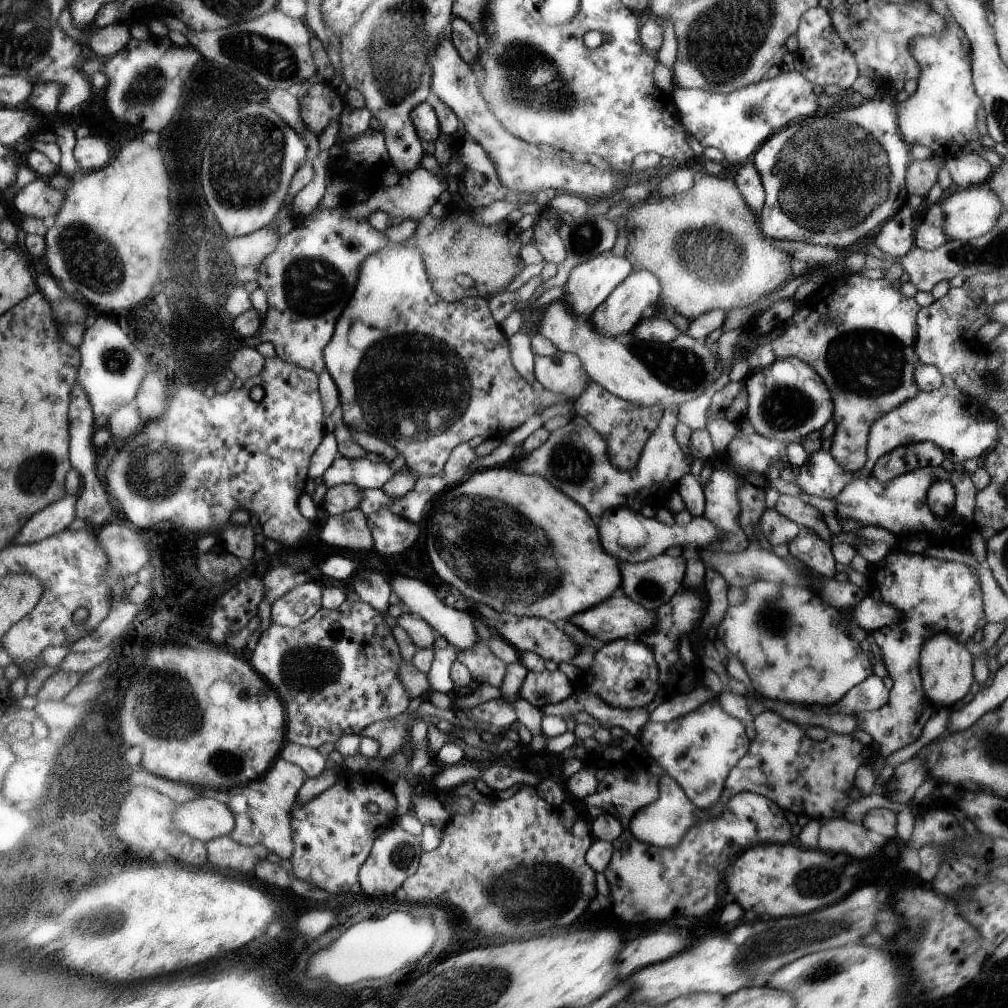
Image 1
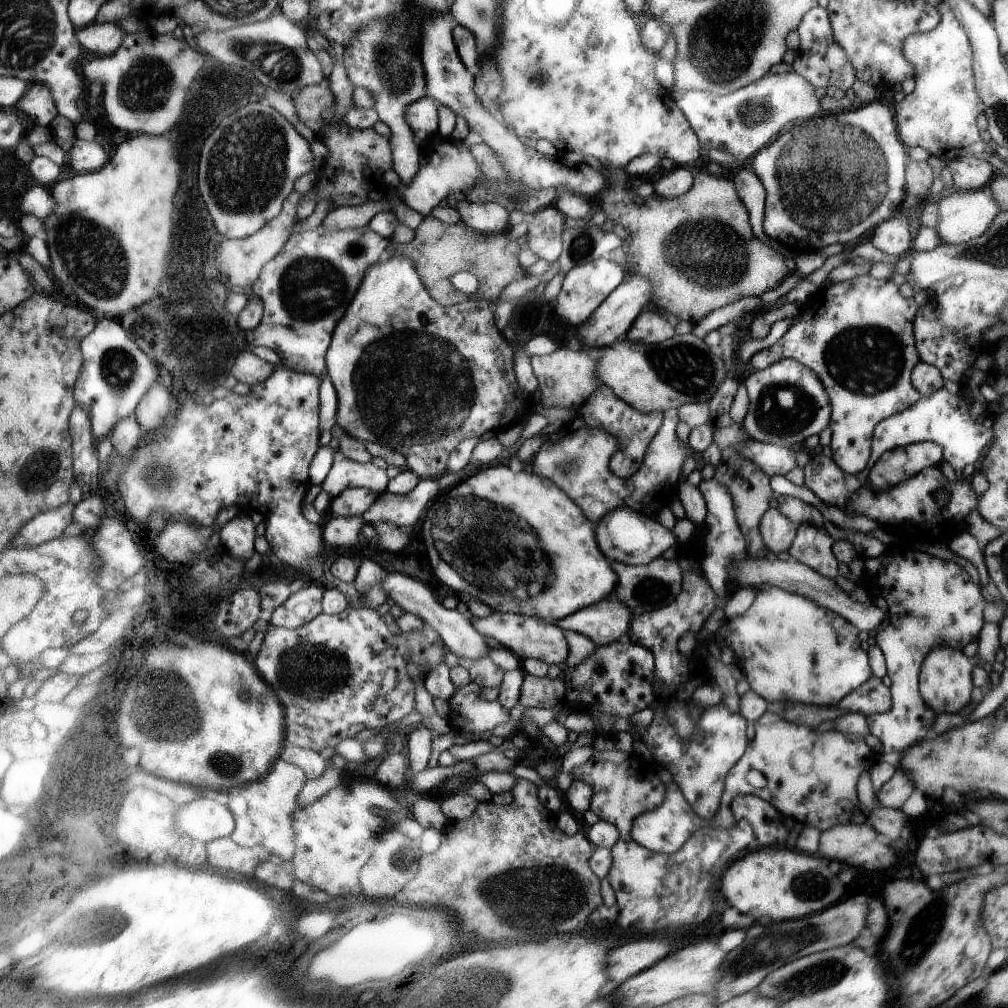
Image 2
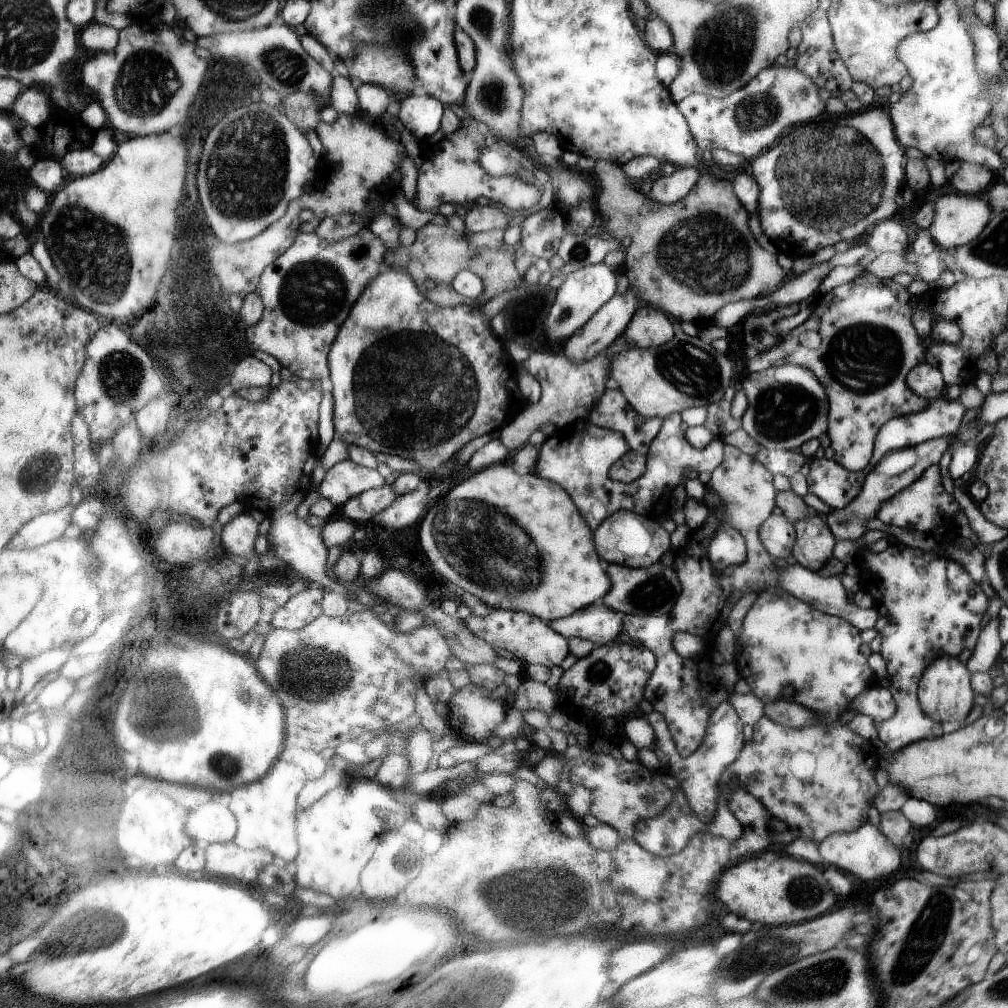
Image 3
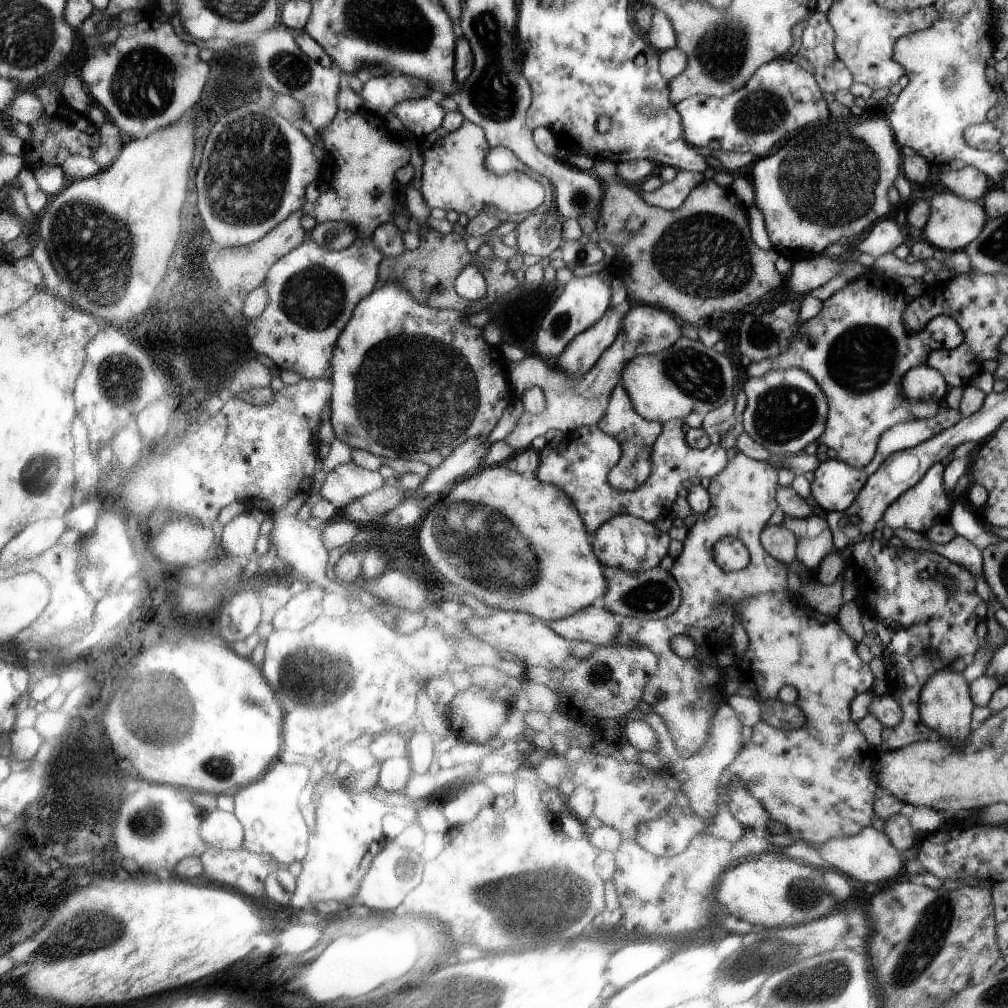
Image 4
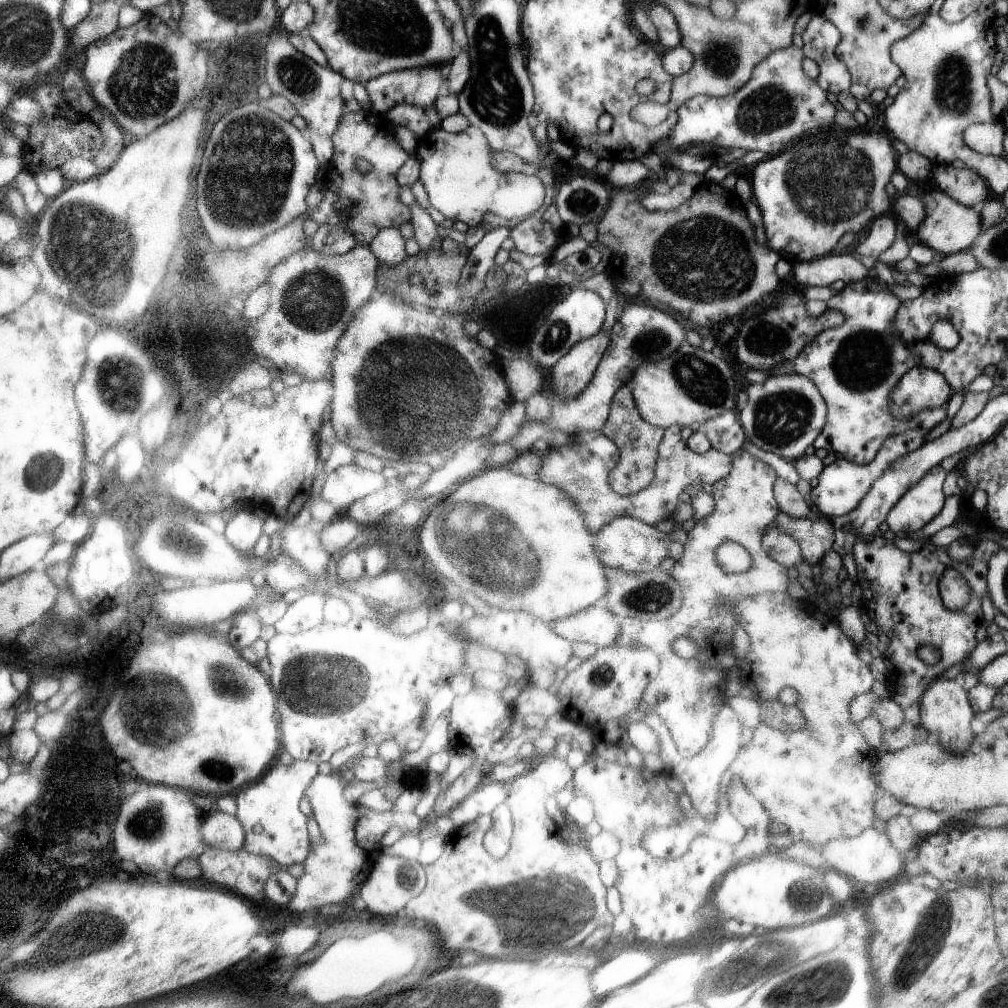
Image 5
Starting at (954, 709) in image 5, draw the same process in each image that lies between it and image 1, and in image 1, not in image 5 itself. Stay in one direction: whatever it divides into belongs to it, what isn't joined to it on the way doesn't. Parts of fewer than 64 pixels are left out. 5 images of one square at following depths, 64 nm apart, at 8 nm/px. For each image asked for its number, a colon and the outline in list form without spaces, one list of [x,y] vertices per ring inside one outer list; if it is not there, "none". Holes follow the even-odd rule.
1: [[[951,632],[933,634],[921,648],[919,654],[919,672],[923,680],[923,690],[927,700],[931,700],[937,708],[951,708],[951,704],[961,704],[961,698],[969,692],[969,686],[975,682],[973,678],[973,654],[961,644]]]
2: [[[933,646],[925,660],[921,662],[919,672],[919,692],[927,706],[931,706],[937,714],[955,712],[969,702],[969,692],[973,688],[973,658],[967,658],[963,650],[955,650],[951,646]]]
3: [[[939,656],[935,658],[921,674],[919,678],[919,688],[917,688],[917,696],[919,696],[919,704],[921,704],[921,710],[931,716],[933,720],[937,722],[945,722],[945,720],[951,720],[951,722],[959,722],[961,718],[965,718],[969,712],[971,712],[971,688],[969,686],[969,678],[971,678],[971,672],[965,664],[959,662],[959,658],[955,656]]]
4: [[[943,666],[939,670],[935,670],[927,682],[923,684],[921,692],[919,692],[919,714],[921,720],[939,732],[939,736],[943,738],[951,738],[955,742],[959,742],[967,732],[969,732],[969,714],[973,710],[975,702],[971,702],[969,696],[969,682],[963,676],[963,672],[955,672],[949,666]]]

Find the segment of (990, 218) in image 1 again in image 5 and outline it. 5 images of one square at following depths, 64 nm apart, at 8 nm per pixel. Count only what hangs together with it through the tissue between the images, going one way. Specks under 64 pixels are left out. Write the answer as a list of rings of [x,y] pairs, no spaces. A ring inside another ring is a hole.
[[[931,192],[931,216],[927,214],[915,232],[917,232],[917,238],[921,240],[921,244],[931,246],[941,256],[959,254],[959,252],[965,252],[975,242],[977,234],[983,232],[981,230],[981,212],[979,212],[979,208],[967,208],[965,204],[961,204],[959,200],[953,200],[945,192]]]

